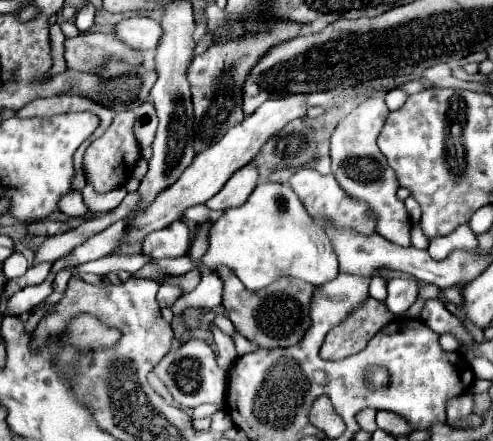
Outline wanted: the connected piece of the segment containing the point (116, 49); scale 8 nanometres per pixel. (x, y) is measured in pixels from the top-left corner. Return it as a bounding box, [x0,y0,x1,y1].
[64,32,142,72]

